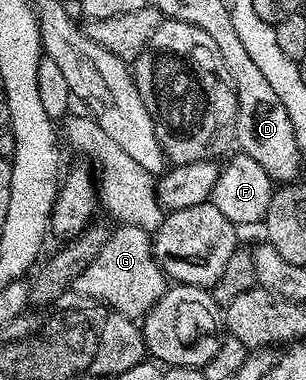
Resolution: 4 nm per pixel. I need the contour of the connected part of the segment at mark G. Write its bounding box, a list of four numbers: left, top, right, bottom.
[75,224,167,318]

